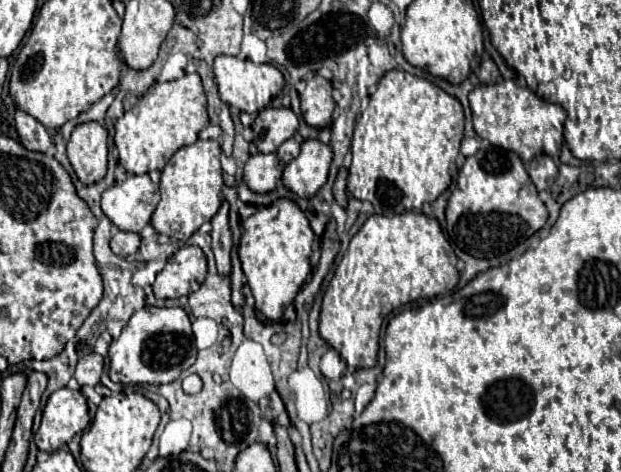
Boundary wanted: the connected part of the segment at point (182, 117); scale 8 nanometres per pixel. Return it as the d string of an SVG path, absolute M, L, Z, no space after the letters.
M185 74L183 78L171 80L171 82L155 82L143 98L129 108L123 118L117 120L115 124L115 146L119 150L119 164L125 168L129 174L147 174L151 170L163 170L167 160L183 146L189 146L197 140L199 132L209 126L207 118L207 100L205 92L201 86L199 74Z

